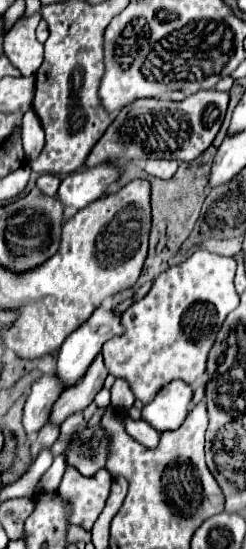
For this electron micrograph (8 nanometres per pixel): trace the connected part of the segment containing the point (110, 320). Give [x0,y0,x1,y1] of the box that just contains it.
[56,307,124,387]

